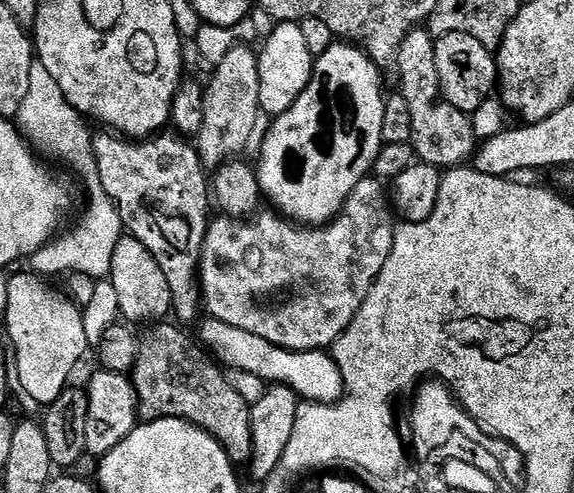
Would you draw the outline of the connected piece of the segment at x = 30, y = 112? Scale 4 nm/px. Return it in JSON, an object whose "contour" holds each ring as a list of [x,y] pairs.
{"contour":[[[37,59],[32,65],[28,90],[24,95],[24,103],[20,105],[16,124],[19,133],[32,149],[68,165],[84,183],[89,197],[86,211],[81,215],[76,227],[66,234],[63,232],[40,251],[34,252],[28,259],[29,270],[46,279],[52,279],[54,275],[62,277],[78,272],[90,276],[95,281],[107,280],[111,273],[114,247],[124,235],[122,220],[115,211],[115,205],[104,195],[100,184],[100,173],[91,150],[94,137],[88,129],[89,124],[67,103],[52,75]]]}

